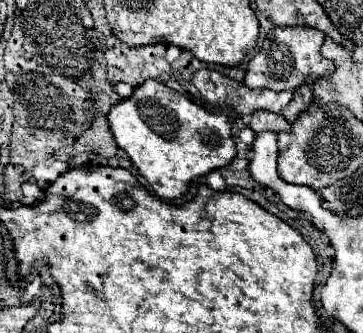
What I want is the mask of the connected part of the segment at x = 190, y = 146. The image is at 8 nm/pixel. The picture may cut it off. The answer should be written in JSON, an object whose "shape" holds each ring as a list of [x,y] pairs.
{"shape":[[[146,80],[134,88],[132,96],[114,104],[108,112],[108,124],[116,144],[130,156],[152,190],[166,200],[182,196],[190,180],[226,166],[236,156],[224,112],[206,110],[158,80]]]}

